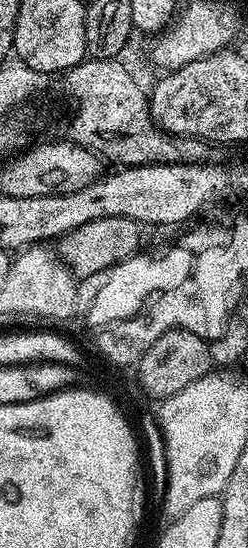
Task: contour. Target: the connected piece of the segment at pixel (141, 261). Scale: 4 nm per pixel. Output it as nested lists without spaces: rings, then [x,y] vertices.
[[[169,246],[159,254],[139,252],[109,269],[92,273],[86,278],[86,283],[97,285],[93,288],[94,295],[87,308],[88,322],[97,326],[96,328],[104,328],[137,314],[140,311],[137,302],[141,301],[141,294],[149,290],[149,282],[153,282],[153,286],[157,286],[160,292],[165,291],[165,286],[178,287],[179,284],[183,284],[181,278],[185,277],[185,266],[188,266],[188,255],[181,254],[181,251]]]

